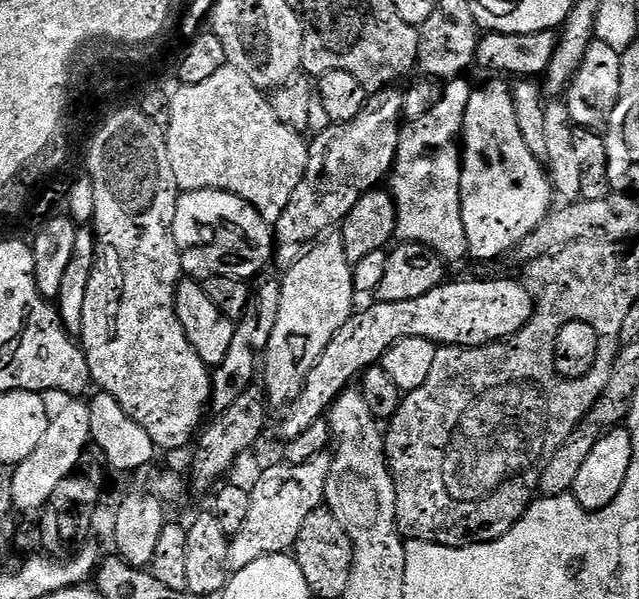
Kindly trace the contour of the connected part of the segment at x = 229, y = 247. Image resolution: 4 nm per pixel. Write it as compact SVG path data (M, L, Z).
M225 191L183 192L172 232L184 271L192 277L229 275L252 281L274 255L273 228L244 199Z

